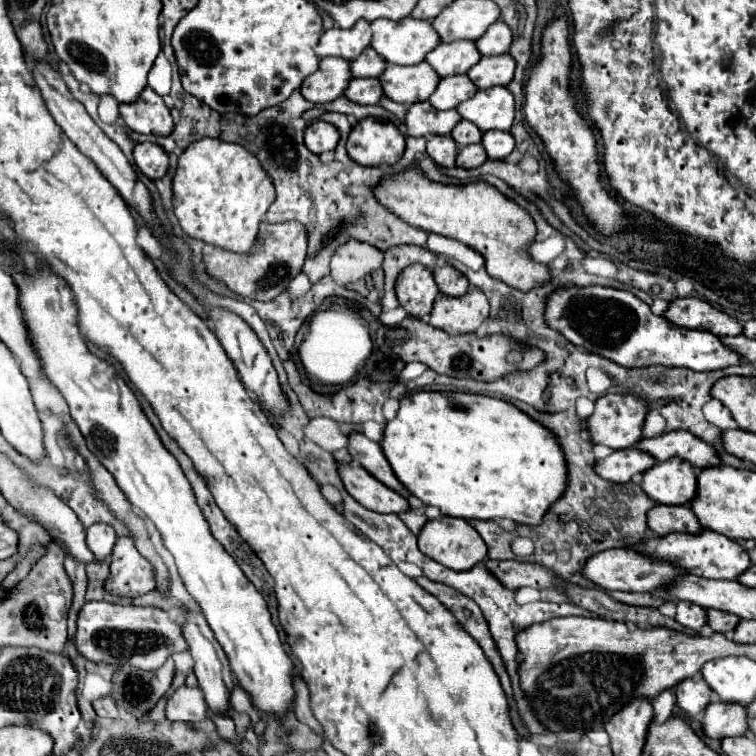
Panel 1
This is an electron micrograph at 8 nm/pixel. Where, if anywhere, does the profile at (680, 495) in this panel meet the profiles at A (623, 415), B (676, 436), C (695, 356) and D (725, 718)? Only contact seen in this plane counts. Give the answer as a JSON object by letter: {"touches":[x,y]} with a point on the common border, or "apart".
{"A":"apart","B":{"touches":[679,458]},"C":"apart","D":"apart"}

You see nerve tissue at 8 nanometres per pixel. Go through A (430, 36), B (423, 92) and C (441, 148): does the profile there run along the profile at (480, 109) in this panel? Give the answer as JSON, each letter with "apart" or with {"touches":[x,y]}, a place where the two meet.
{"A":"apart","B":"apart","C":"apart"}

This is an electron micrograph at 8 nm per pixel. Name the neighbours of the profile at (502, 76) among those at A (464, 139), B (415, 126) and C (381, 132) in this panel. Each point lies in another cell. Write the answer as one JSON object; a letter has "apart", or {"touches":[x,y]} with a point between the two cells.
{"A":"apart","B":"apart","C":"apart"}

